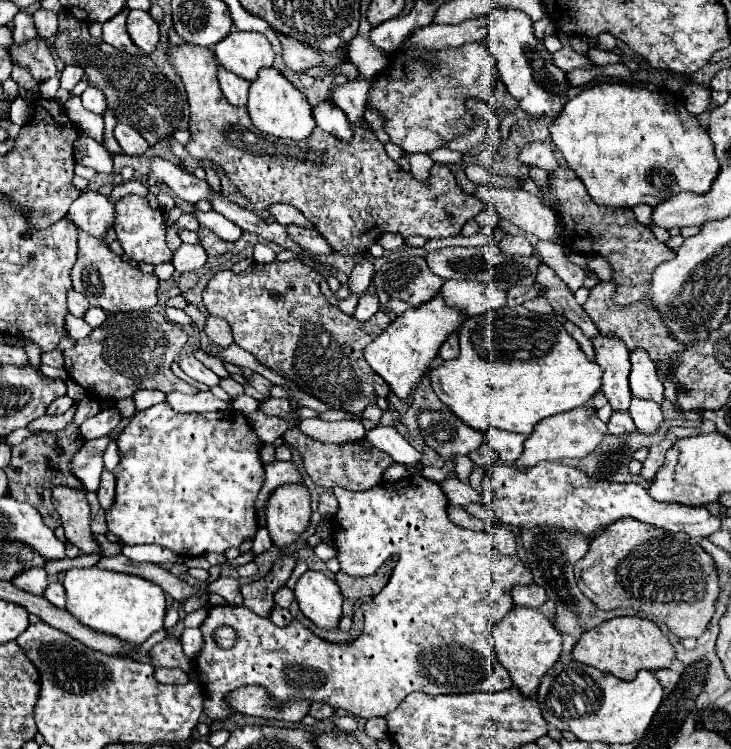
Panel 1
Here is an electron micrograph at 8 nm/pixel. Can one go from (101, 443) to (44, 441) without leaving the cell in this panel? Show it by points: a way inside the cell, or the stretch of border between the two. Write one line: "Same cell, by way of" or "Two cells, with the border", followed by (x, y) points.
Two cells, with the border (84, 491), (82, 482), (70, 469), (70, 461), (76, 456), (76, 453), (79, 452), (86, 441)

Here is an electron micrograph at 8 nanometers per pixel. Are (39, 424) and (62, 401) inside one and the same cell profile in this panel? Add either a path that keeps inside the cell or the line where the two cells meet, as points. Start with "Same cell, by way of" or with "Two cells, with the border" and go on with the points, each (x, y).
Two cells, with the border (46, 415), (65, 414), (65, 412), (67, 412), (67, 410), (69, 410), (71, 406), (74, 406), (75, 403)

